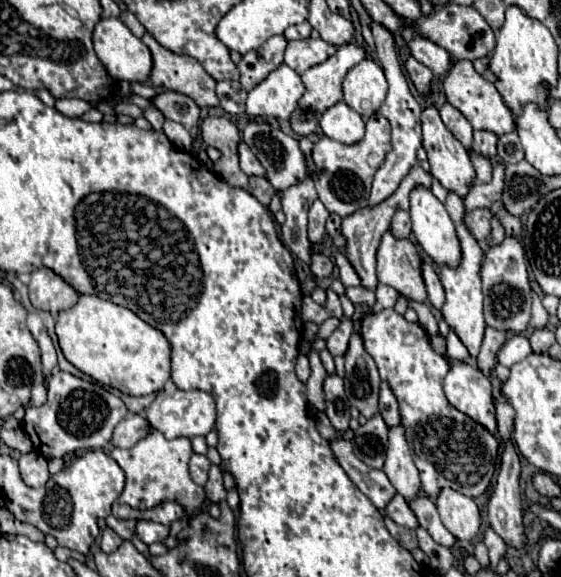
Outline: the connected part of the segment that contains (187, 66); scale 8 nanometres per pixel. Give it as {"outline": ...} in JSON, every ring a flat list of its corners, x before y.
{"outline":[[145,34,141,38,151,54,153,54,153,72,151,72,151,82,159,88,167,88,167,90,175,90,175,92,181,92,181,94,187,94,189,98,193,98,201,108,203,106,219,106,219,98,215,94,215,86,217,82,203,70,201,62,191,58,191,56,185,56,185,54,175,54,167,48,163,48,151,34]]}

